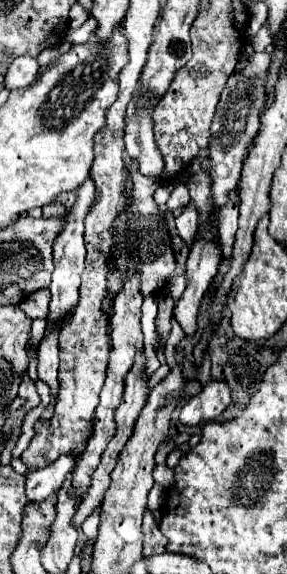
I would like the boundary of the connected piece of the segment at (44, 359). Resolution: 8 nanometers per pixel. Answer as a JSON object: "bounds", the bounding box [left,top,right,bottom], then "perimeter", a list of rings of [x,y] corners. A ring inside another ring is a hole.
{"bounds":[38,336,58,420],"perimeter":[[[50,336],[50,340],[42,340],[38,348],[38,376],[44,384],[50,386],[50,404],[42,412],[42,420],[50,420],[56,396],[58,396],[58,336]]]}

